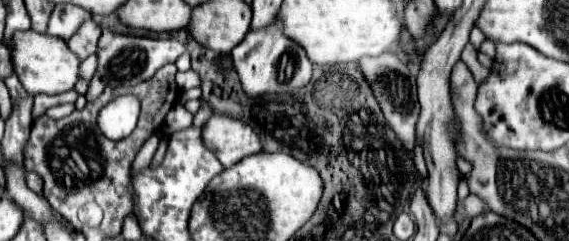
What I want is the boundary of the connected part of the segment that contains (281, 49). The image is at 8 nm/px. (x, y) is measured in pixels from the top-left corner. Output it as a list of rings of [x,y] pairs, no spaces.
[[[281,19],[267,29],[249,31],[247,37],[237,47],[233,47],[231,59],[235,71],[241,77],[241,85],[249,97],[265,93],[291,93],[295,89],[305,87],[311,79],[311,61],[299,43],[285,37]]]

